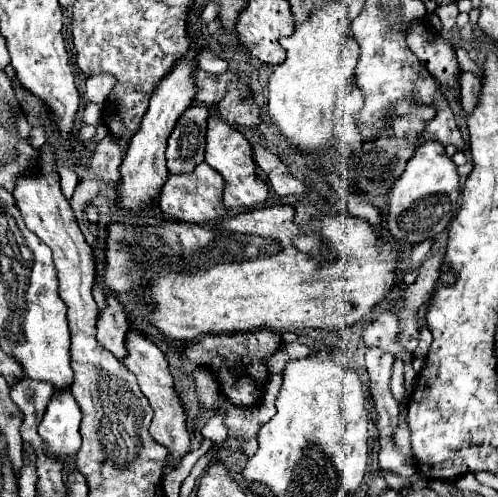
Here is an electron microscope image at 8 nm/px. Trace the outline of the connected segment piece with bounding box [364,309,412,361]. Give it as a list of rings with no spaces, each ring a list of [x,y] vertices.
[[[384,309],[374,321],[370,321],[364,327],[364,343],[368,347],[382,347],[384,351],[392,353],[402,361],[412,359],[412,355],[396,343],[396,335],[398,335],[398,319],[388,309]]]

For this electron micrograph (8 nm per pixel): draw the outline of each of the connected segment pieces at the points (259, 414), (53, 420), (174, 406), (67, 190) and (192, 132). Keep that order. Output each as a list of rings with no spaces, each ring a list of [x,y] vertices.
[[[272,375],[266,383],[266,393],[258,407],[254,407],[254,409],[230,407],[226,413],[228,435],[240,437],[244,441],[246,457],[252,457],[258,449],[256,435],[258,435],[260,427],[276,415],[276,399],[278,399],[280,385],[282,385],[282,375]]]
[[[56,391],[48,403],[46,415],[38,425],[38,435],[46,443],[46,455],[66,463],[80,451],[80,407],[70,391]]]
[[[134,329],[126,337],[126,347],[128,347],[128,355],[124,359],[124,365],[138,377],[138,385],[154,409],[150,435],[154,437],[154,441],[158,441],[168,449],[168,459],[170,459],[168,471],[172,471],[174,469],[172,463],[180,463],[182,457],[190,451],[190,435],[186,429],[186,409],[174,387],[174,377],[168,369],[168,359],[152,341],[144,339]]]
[[[58,165],[58,173],[60,173],[60,187],[62,187],[62,193],[68,197],[68,199],[72,199],[72,193],[74,193],[74,189],[76,189],[76,185],[78,185],[78,175],[72,171],[72,167],[68,167],[68,165]]]
[[[192,105],[176,123],[170,139],[168,139],[168,171],[172,175],[190,173],[196,165],[204,163],[206,151],[206,119],[210,117],[210,109],[204,105]]]

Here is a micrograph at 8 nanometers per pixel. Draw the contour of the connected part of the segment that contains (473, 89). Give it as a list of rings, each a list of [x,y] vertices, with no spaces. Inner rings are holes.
[[[464,71],[460,75],[460,99],[462,99],[462,107],[464,111],[472,111],[476,105],[476,97],[480,93],[480,79],[476,73]]]

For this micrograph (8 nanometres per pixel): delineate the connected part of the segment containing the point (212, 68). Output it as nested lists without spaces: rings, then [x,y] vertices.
[[[204,49],[196,57],[196,61],[198,61],[198,67],[202,71],[208,71],[208,73],[216,73],[218,75],[218,73],[226,73],[228,71],[228,61],[218,57],[218,55],[214,55],[210,49]]]

